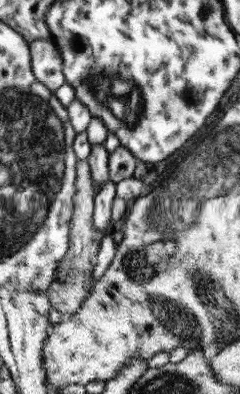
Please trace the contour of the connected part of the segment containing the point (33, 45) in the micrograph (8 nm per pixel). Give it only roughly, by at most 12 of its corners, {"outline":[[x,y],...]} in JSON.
{"outline":[[51,40],[28,43],[30,69],[53,94],[65,82]]}

